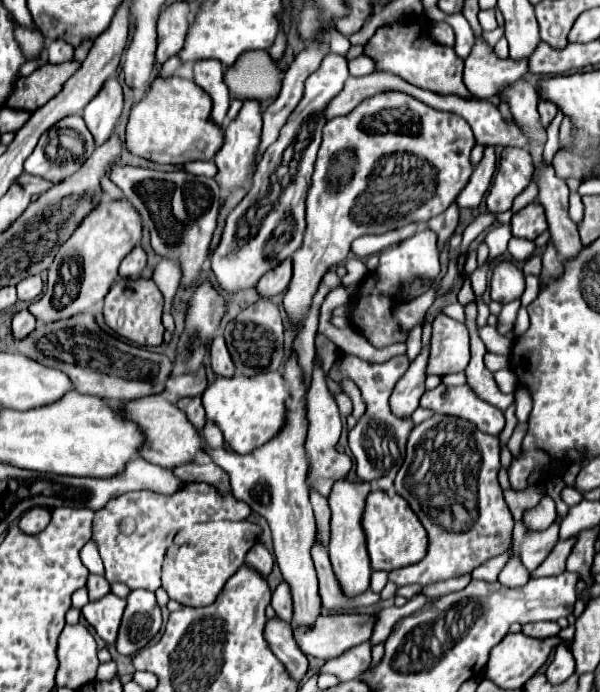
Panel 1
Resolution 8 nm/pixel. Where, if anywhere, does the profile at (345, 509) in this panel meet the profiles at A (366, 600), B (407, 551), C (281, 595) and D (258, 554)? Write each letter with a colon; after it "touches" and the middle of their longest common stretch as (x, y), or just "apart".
A: touches (338, 580)
B: touches (364, 530)
C: apart
D: apart

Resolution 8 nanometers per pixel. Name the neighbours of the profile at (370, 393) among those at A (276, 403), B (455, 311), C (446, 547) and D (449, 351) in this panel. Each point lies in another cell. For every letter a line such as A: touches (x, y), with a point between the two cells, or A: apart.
A: apart
B: apart
C: touches (405, 452)
D: apart

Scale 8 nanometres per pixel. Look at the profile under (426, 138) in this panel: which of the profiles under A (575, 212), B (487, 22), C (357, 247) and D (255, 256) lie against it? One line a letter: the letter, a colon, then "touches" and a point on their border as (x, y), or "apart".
A: apart
B: apart
C: touches (379, 233)
D: touches (308, 189)

